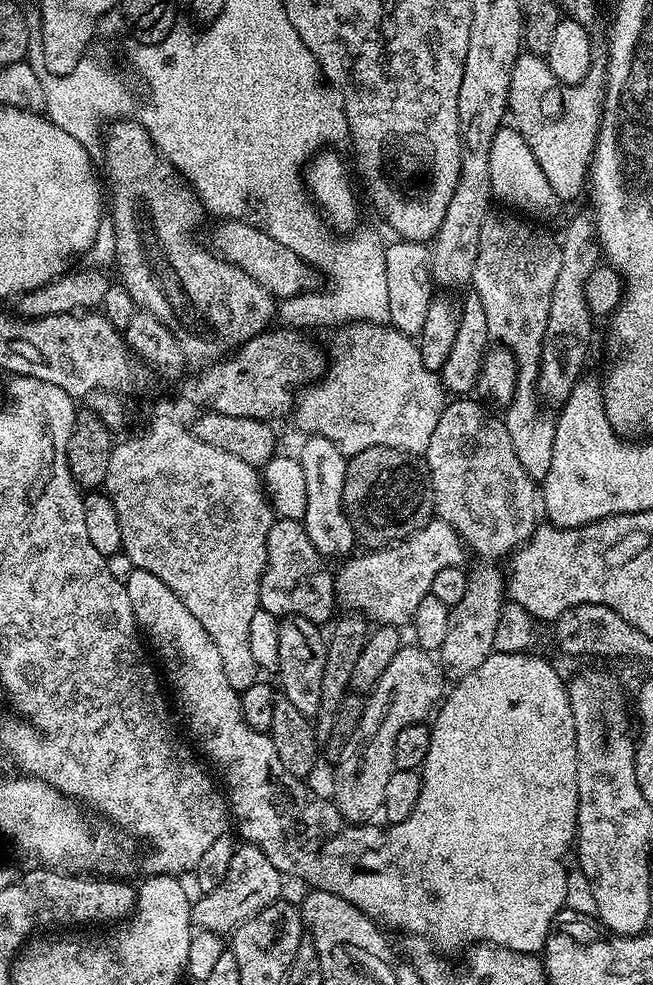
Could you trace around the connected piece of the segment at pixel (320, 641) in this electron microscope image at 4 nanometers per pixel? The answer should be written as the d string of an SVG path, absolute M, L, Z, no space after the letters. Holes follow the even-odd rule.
M284 614L279 617L278 626L278 666L280 676L279 691L283 699L290 701L304 716L319 717L322 702L322 682L326 670L326 636L315 619L304 614ZM284 691L284 692L283 692Z

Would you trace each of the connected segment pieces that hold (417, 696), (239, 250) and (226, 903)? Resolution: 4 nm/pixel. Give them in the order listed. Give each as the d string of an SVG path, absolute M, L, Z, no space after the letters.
M402 646L398 654L394 654L390 666L386 666L382 678L378 678L367 697L356 744L344 749L338 760L334 803L345 820L368 822L375 817L372 816L375 812L377 815L383 809L386 782L390 782L390 774L396 768L394 742L398 742L398 734L402 734L406 726L427 721L445 692L446 677L431 651L417 646Z
M228 218L217 223L220 225L215 228L212 234L211 247L221 257L241 267L275 298L288 299L307 291L311 287L311 282L306 279L306 270L296 270L297 255L288 247L282 246L267 229L263 227L260 229L246 222L248 221Z
M245 843L237 847L233 856L230 858L229 870L226 871L225 880L213 892L203 893L192 905L192 923L197 929L205 932L214 932L217 934L228 934L233 930L245 924L251 916L257 916L267 904L273 904L274 901L281 899L280 880L282 881L282 873L276 869L274 862L270 862L270 858L266 858L266 854L262 854L262 850L258 850L253 844Z

